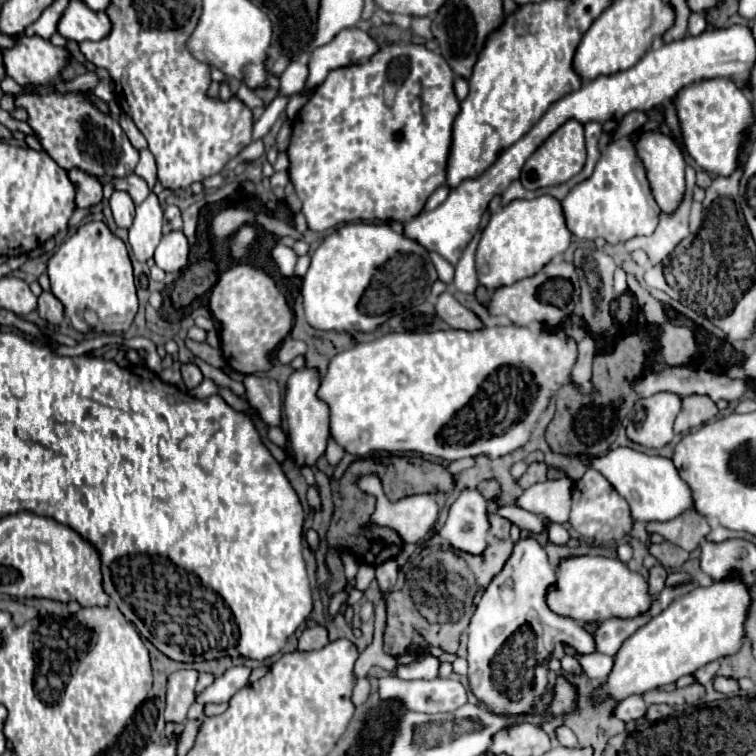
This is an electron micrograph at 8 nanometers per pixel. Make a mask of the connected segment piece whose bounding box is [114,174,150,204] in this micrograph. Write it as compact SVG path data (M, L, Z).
M130 174L130 176L126 176L126 178L114 178L114 188L116 188L116 190L126 190L126 192L130 192L134 204L144 202L144 198L150 194L150 188L148 188L148 184L144 182L144 178L140 178L140 176L136 176L136 174Z

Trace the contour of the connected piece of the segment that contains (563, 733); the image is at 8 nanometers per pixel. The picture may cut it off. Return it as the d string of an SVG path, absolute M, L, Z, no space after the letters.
M566 726L558 728L558 730L556 730L556 736L558 736L560 744L566 746L566 748L576 748L576 746L578 746L578 738L576 738L576 734L574 734L570 728L566 728Z

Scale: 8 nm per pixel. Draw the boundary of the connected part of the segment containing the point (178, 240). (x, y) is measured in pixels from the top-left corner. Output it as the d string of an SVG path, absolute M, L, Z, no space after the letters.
M168 232L162 236L156 252L156 266L164 272L178 272L188 264L188 240L182 232Z

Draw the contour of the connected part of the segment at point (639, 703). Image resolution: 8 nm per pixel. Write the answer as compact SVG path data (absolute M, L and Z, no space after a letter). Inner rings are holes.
M628 696L624 698L624 702L614 702L614 710L612 714L624 722L634 722L634 720L642 720L646 712L646 702L642 696Z

